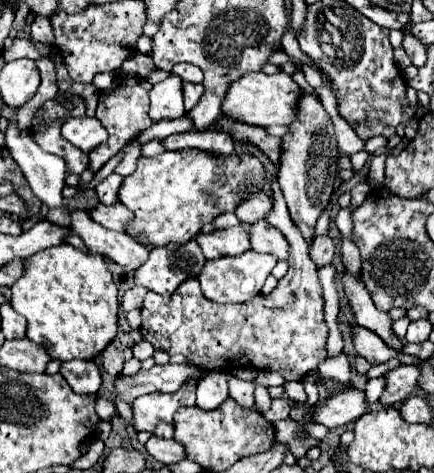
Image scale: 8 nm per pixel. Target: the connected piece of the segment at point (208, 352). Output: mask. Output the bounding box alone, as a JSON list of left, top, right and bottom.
[141,178,329,380]

